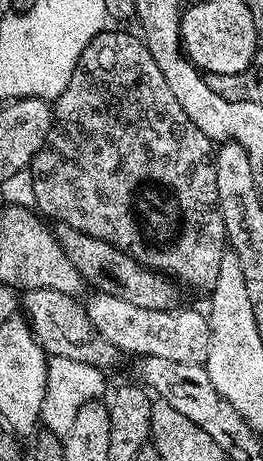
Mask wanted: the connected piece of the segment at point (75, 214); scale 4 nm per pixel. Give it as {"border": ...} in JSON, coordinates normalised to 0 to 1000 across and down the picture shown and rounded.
{"border":[[[403,65],[346,82],[316,117],[300,117],[300,134],[270,161],[270,178],[255,178],[255,195],[240,195],[240,204],[198,219],[202,271],[179,291],[171,315],[141,328],[103,367],[103,382],[125,388],[122,440],[160,471],[270,490],[316,508],[346,508],[346,516],[376,516],[437,534],[513,560],[521,570],[601,594],[624,594],[662,610],[692,607],[734,625],[806,629],[833,603],[833,568],[848,568],[848,551],[863,544],[863,514],[817,412],[817,312],[787,291],[772,291],[772,282],[741,273],[741,265],[726,265],[726,256],[711,256],[711,247],[696,247],[696,230],[681,230],[665,204],[650,204],[650,187],[635,187],[620,152],[589,143],[589,126],[574,126],[548,85],[510,78],[490,69]]]}

